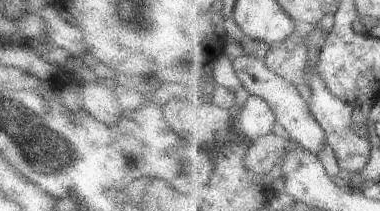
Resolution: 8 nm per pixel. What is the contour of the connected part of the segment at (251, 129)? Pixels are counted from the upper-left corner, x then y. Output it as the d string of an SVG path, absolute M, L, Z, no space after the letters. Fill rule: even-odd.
M251 95L237 113L237 133L241 133L245 141L254 142L265 134L273 133L277 122L277 113L271 104L262 97Z

